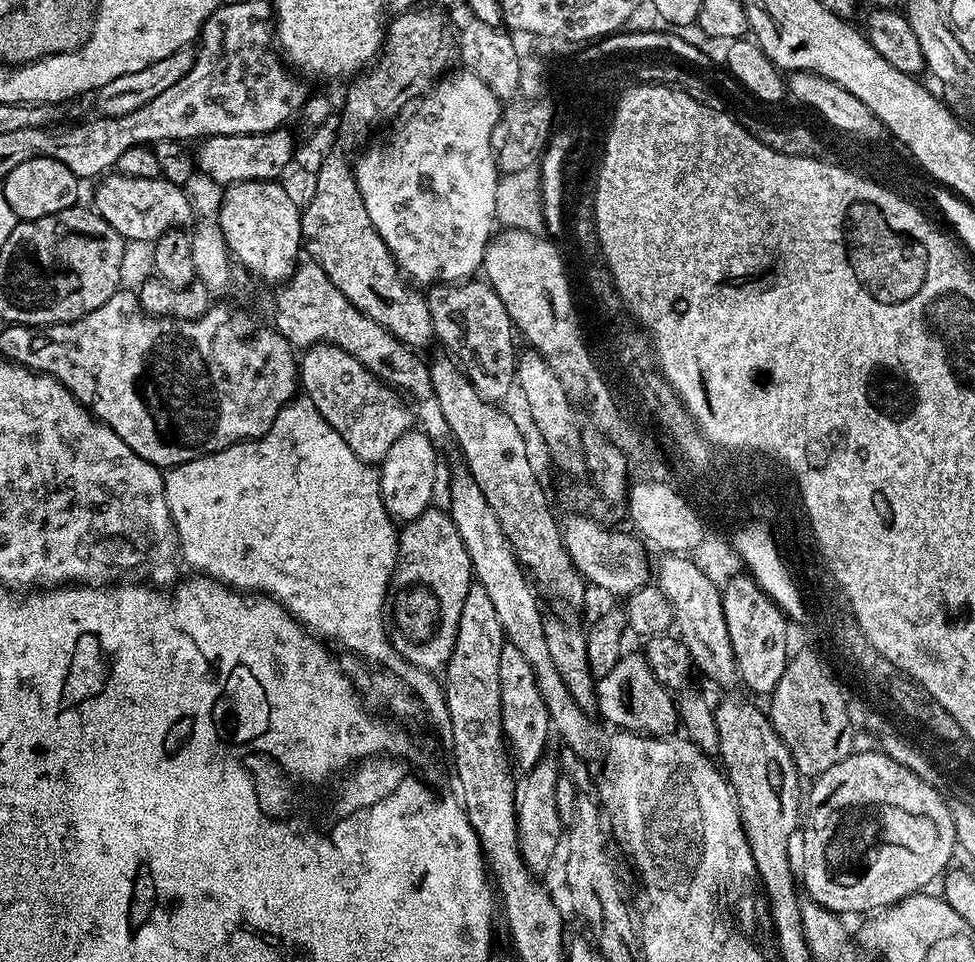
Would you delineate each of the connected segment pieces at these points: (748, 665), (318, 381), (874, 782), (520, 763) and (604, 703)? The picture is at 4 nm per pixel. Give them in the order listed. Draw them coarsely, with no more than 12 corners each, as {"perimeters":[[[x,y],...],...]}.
{"perimeters":[[[752,576],[722,589],[739,679],[767,697],[788,672],[788,627]],[[333,344],[303,349],[303,395],[363,464],[414,412]],[[881,750],[815,777],[802,888],[837,914],[923,893],[949,801]],[[502,650],[500,725],[515,767],[545,753],[550,721],[530,662]],[[621,655],[596,680],[596,708],[616,730],[668,736],[669,689],[647,655]]]}

